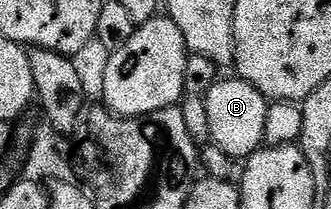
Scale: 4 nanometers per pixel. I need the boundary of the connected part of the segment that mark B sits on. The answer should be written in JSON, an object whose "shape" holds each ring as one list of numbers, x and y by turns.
{"shape":[[239,79,217,80,203,94,203,99,206,103,206,119,210,125,211,144,226,151,228,157,247,159,265,144,264,131,270,102,250,83]]}

